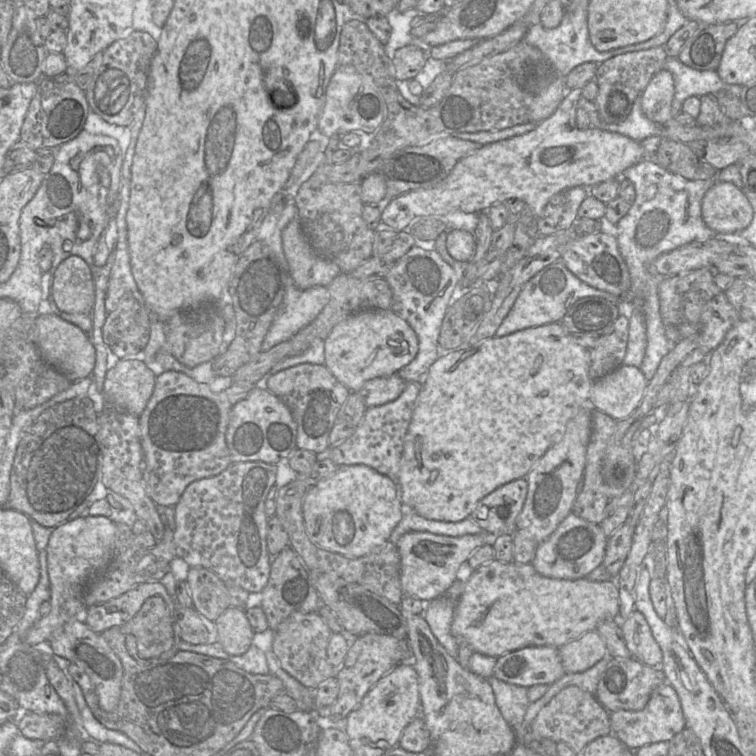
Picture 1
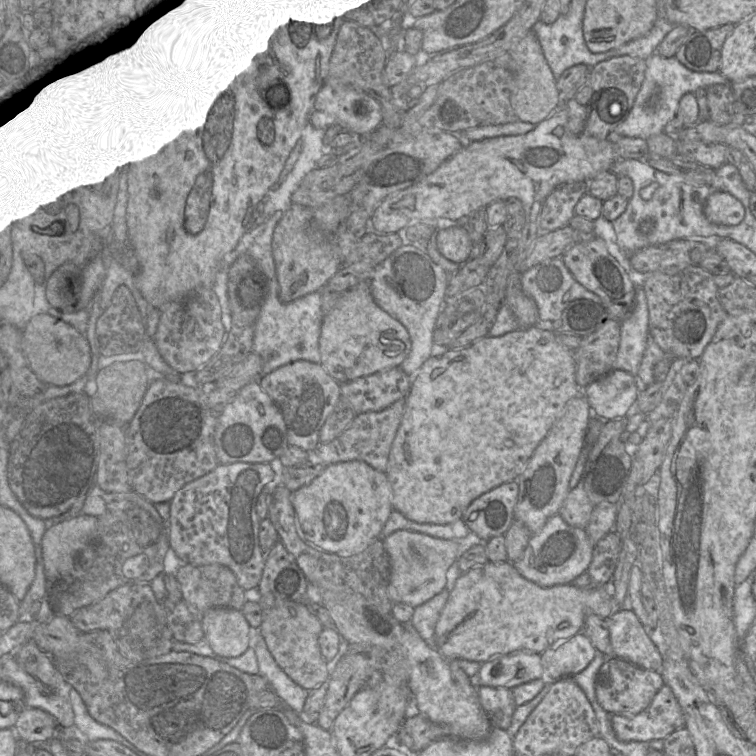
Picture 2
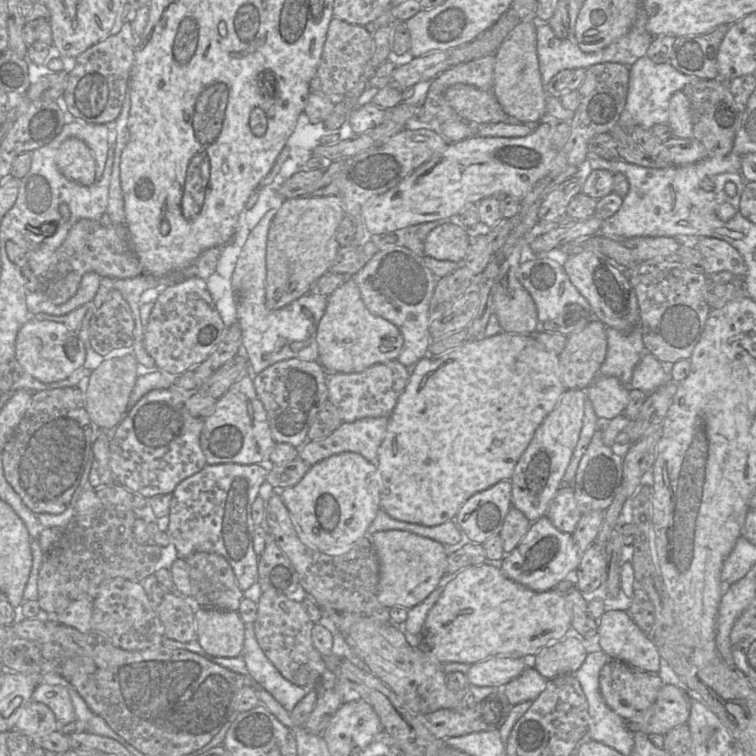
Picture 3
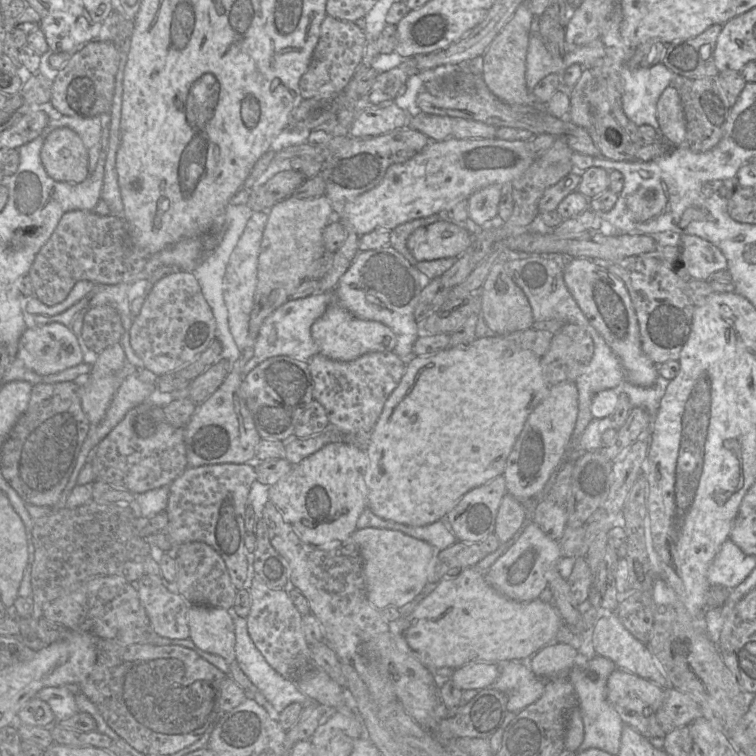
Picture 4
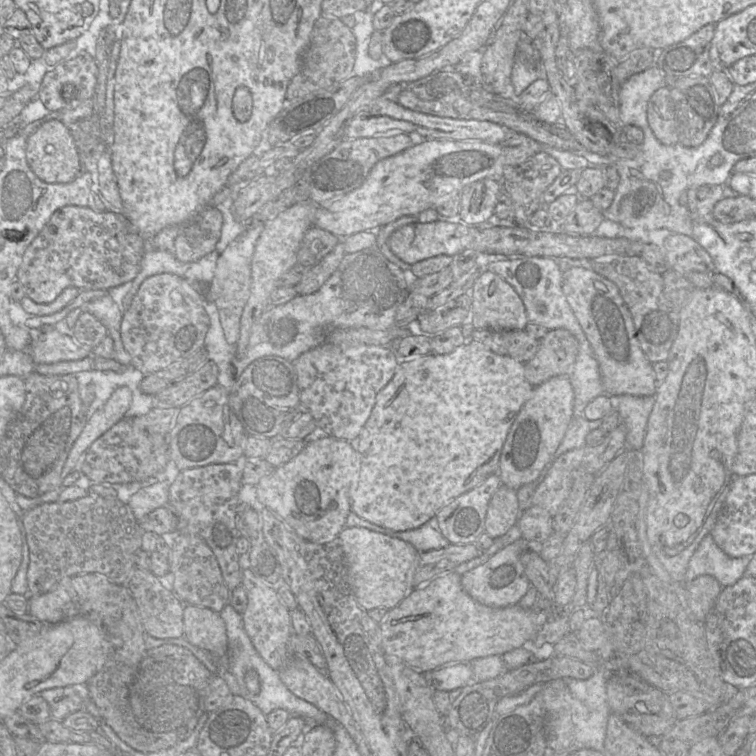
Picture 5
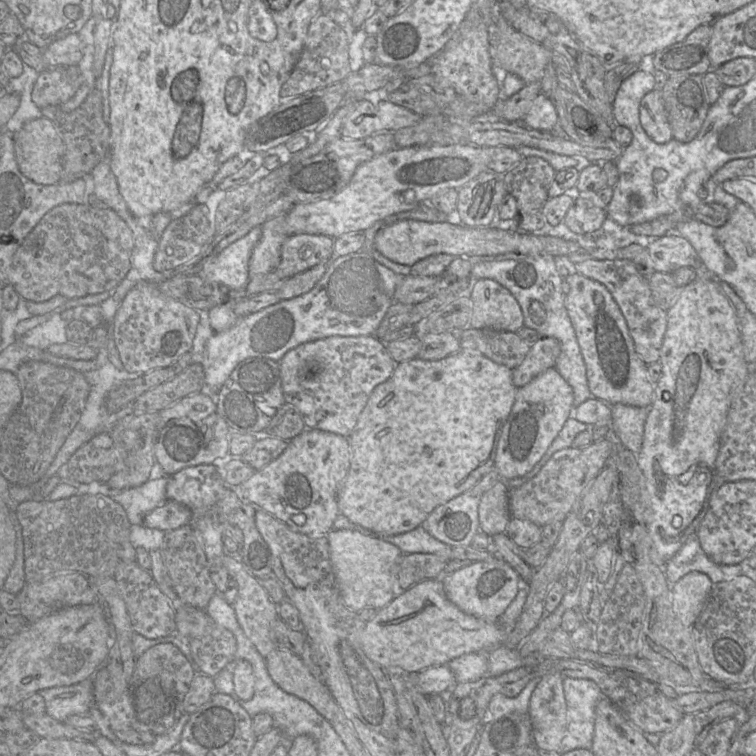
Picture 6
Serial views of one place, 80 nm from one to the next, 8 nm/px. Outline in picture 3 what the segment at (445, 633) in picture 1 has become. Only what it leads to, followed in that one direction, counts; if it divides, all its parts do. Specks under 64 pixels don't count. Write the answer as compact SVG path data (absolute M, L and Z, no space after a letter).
M447 574L443 575L437 587L421 603L408 610L408 617L405 621L405 632L408 633L409 643L413 647L419 647L422 643L422 628L425 619L446 586Z

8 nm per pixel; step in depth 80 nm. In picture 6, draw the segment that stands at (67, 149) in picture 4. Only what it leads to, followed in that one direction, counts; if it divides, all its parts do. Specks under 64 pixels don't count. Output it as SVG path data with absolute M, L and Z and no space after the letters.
M44 116L26 122L14 133L14 149L21 173L41 185L53 185L60 181L64 143L54 123Z

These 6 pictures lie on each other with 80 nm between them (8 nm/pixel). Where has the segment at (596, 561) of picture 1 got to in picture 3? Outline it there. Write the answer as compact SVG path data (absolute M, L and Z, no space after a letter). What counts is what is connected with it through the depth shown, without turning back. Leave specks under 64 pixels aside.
M547 517L530 524L518 546L497 563L509 579L533 591L548 591L571 578L577 570L581 554L572 534L558 530Z

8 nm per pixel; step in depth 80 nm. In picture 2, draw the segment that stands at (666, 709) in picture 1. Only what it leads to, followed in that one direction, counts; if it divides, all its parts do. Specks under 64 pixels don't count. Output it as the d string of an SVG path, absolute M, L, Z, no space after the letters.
M664 684L650 705L636 715L612 715L616 736L626 742L665 739L685 726L683 710L672 689Z

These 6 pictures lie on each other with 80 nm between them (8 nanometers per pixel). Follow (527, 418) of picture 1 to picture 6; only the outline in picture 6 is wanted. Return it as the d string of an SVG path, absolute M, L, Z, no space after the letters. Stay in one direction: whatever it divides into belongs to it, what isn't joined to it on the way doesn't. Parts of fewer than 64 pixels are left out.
M460 349L440 360L414 358L397 364L392 376L373 390L353 432L348 437L351 452L350 467L337 492L340 514L366 529L386 535L401 534L421 525L433 509L468 491L495 468L497 445L515 402L517 389L513 384L511 369L493 362L476 350Z

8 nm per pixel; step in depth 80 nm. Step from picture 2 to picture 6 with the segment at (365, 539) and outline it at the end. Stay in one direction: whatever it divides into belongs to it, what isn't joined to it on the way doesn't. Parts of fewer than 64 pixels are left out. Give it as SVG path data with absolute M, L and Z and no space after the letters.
M306 428L289 440L284 452L239 485L244 502L261 508L311 538L325 537L340 514L337 492L350 467L350 443L347 437Z

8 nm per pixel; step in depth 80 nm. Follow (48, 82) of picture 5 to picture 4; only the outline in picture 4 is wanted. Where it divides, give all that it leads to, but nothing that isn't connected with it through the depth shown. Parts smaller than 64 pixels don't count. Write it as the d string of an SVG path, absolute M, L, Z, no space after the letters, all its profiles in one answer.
M91 41L74 53L53 79L50 103L61 114L95 117L110 113L115 78L120 64L119 48L113 41Z

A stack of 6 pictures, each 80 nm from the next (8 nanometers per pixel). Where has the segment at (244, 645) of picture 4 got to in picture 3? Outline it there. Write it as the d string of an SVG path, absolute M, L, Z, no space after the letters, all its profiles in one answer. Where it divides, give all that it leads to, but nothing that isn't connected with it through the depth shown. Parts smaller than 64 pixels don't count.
M245 623L242 656L251 678L269 692L289 712L312 689L295 685L282 676L258 644L254 624Z

